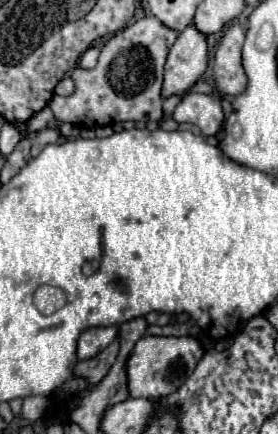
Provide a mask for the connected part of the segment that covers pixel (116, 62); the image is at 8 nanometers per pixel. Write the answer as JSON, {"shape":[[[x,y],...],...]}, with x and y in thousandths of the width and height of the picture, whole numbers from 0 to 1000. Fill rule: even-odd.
{"shape":[[[522,37],[450,69],[414,78],[363,115],[356,143],[327,161],[270,157],[255,180],[270,189],[270,212],[255,221],[191,221],[176,249],[198,272],[248,286],[291,286],[306,295],[399,290],[450,276],[486,281],[572,281],[586,272],[579,253],[579,198],[586,198],[586,152],[644,74],[601,69],[558,37]]]}

